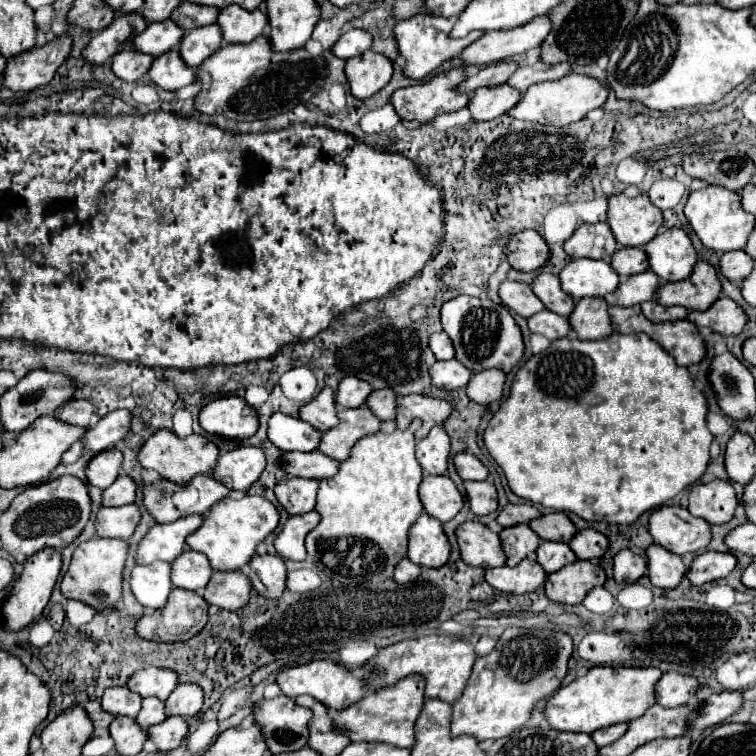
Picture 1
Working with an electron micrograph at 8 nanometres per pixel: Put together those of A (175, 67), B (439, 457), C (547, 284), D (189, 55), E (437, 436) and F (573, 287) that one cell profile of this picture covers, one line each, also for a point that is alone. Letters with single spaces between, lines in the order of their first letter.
A
B E
C
D
F

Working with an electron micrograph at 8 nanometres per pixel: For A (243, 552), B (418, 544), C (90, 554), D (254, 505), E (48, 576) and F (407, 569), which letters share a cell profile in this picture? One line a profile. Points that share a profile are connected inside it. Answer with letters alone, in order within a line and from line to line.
A D
B
C
E
F

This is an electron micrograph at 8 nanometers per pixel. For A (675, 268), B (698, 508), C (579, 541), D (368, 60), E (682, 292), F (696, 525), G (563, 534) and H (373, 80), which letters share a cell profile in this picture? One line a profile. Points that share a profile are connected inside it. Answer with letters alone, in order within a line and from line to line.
A
B
C
D H
E
F
G

